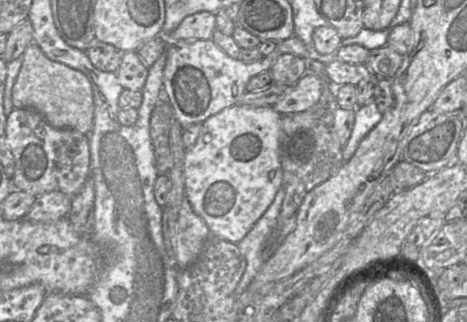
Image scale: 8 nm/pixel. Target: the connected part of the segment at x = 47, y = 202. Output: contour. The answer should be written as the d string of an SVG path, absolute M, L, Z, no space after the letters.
M58 191L46 192L36 197L26 218L35 222L52 223L67 217L73 197Z

